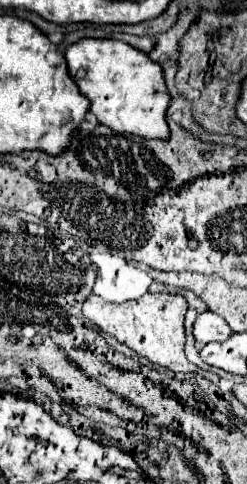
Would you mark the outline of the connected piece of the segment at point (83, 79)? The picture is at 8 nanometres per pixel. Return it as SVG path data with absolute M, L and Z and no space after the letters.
M84 38L66 50L70 76L78 84L84 96L90 98L90 112L100 124L128 132L142 138L168 140L166 110L170 106L170 92L164 82L164 72L158 62L146 58L134 46L122 40L94 40Z

